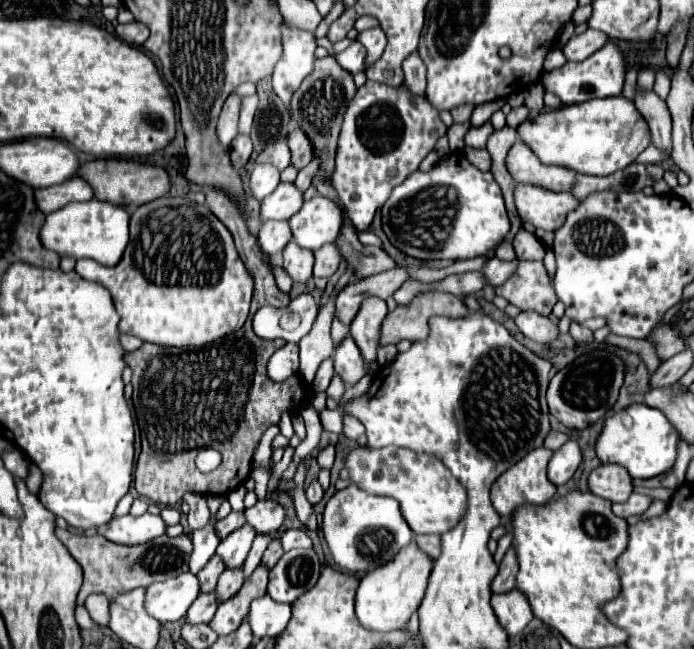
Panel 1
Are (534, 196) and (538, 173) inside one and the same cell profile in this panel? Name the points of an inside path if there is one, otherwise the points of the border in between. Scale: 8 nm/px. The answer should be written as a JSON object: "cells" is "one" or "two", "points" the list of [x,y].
{"cells":"two","points":[[515,182],[530,183],[534,186],[549,189],[549,191],[572,192]]}

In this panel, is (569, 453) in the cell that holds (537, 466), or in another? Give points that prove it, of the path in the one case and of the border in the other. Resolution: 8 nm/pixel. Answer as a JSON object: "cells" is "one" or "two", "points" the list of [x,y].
{"cells":"two","points":[[554,452],[547,467],[547,475],[549,476],[549,481],[551,481],[551,483],[554,483],[557,486]]}

